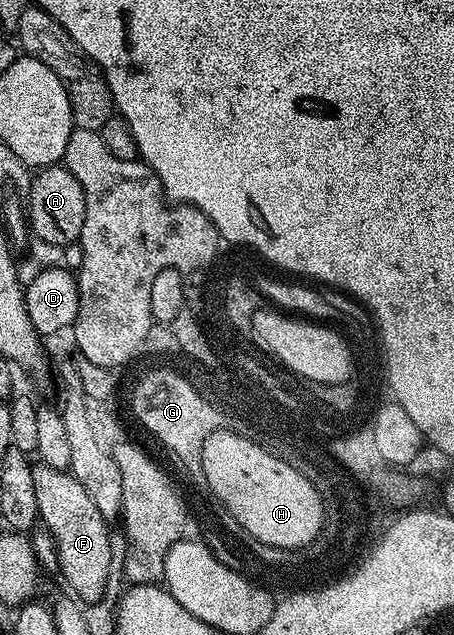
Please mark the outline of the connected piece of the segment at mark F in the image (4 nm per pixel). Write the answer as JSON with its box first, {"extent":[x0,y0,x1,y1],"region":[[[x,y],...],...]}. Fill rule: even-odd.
{"extent":[32,466,112,603],"region":[[[34,466],[32,484],[36,484],[36,500],[38,501],[38,516],[45,533],[54,539],[54,550],[58,553],[57,573],[62,573],[66,586],[71,590],[73,597],[79,603],[99,603],[105,596],[105,582],[108,580],[109,561],[112,560],[112,548],[110,547],[111,529],[107,529],[108,520],[96,508],[92,496],[84,492],[74,475],[66,470],[57,470],[55,466]]]}

